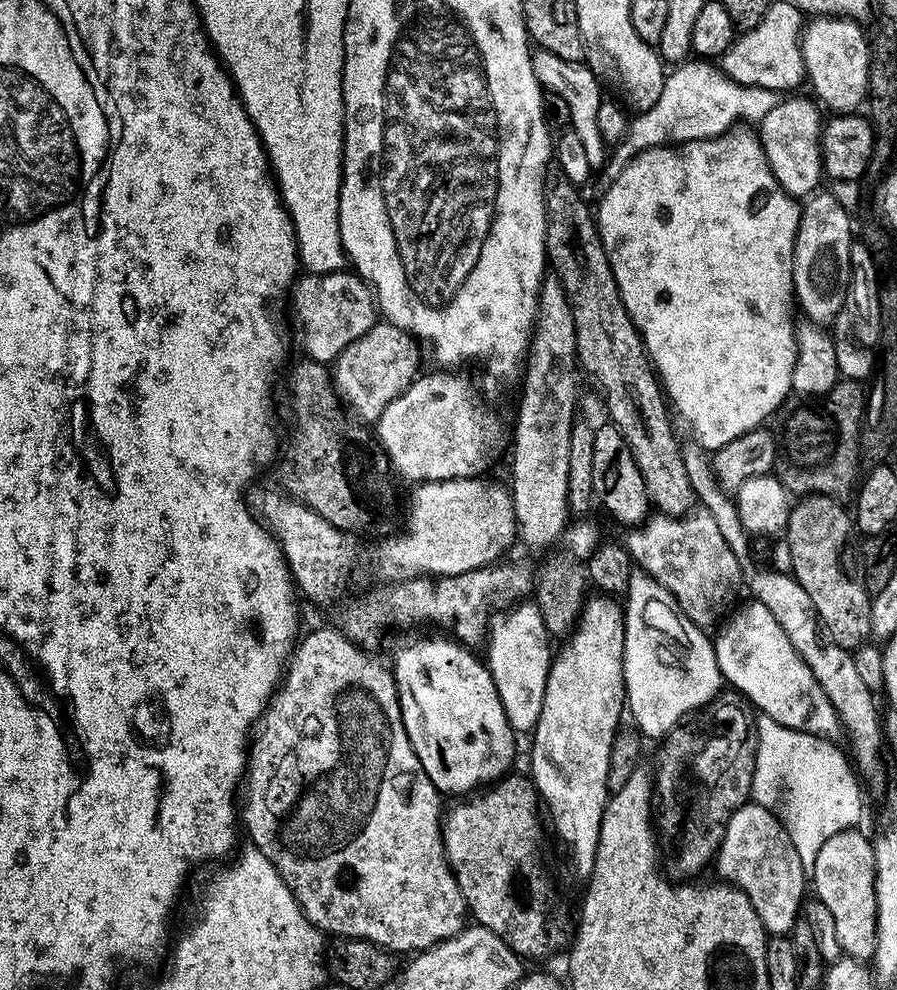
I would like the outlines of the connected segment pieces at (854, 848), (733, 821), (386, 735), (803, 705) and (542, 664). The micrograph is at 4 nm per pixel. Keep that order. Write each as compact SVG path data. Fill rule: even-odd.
M849 830L834 834L818 852L814 864L814 874L810 884L816 887L815 899L824 903L834 918L836 936L845 957L852 957L861 962L873 959L876 952L876 898L875 898L875 850L873 841L864 837L860 830Z
M749 802L742 805L738 810L734 810L734 818L730 818L730 822L726 826L726 834L722 838L720 843L720 850L716 853L714 857L714 869L721 881L727 882L729 884L736 885L737 888L741 888L746 894L746 898L750 898L750 902L754 906L754 910L758 910L758 918L762 918L764 923L764 930L769 934L788 934L791 933L791 928L796 924L796 914L801 913L802 905L805 903L806 896L804 896L804 884L806 888L806 877L803 872L802 858L798 858L798 850L794 846L794 842L790 842L790 834L784 828L783 824L780 823L780 819L777 818L775 812L771 808L764 808L762 805Z
M320 628L317 632L312 632L308 637L305 635L303 639L295 645L294 651L287 661L286 671L282 677L282 683L272 694L272 699L268 701L268 707L264 710L264 715L258 721L258 727L255 729L254 735L250 740L250 751L248 754L248 766L246 769L246 788L248 784L248 793L242 796L242 828L248 831L251 847L257 848L268 861L274 866L274 870L278 870L278 874L286 882L286 886L290 886L290 890L294 894L296 901L300 903L300 909L306 914L306 918L315 928L320 929L321 933L329 934L336 938L351 938L354 940L368 940L371 944L379 944L381 948L387 948L393 954L401 954L400 952L408 952L417 954L424 949L431 948L432 945L440 944L443 940L448 940L452 936L458 935L466 928L464 916L466 920L466 905L464 903L464 895L456 881L456 875L452 872L452 867L448 864L448 855L444 853L444 830L442 827L442 808L440 812L440 800L442 793L434 786L434 782L430 782L430 778L426 774L426 770L422 770L422 762L418 762L418 754L414 754L414 746L410 746L410 738L406 734L406 726L402 722L402 710L400 709L400 696L396 693L396 677L391 671L388 672L375 660L375 655L369 654L359 644L353 644L343 631L332 628ZM324 748L328 748L328 756L332 756L332 760L328 760L328 768L324 768L324 760L320 760L320 756L324 756Z
M755 602L743 604L719 625L720 633L714 636L721 677L727 683L729 680L757 713L774 718L774 722L782 727L815 736L832 734L838 728L834 706L816 679L802 671L800 658L794 646L790 646L790 638L786 638L782 626L778 626L774 614Z
M514 628L493 629L490 645L486 655L486 663L491 670L495 686L498 687L503 709L506 710L507 720L513 731L523 734L533 731L541 715L542 702L545 696L545 686L551 668L552 649L547 637L517 638Z

